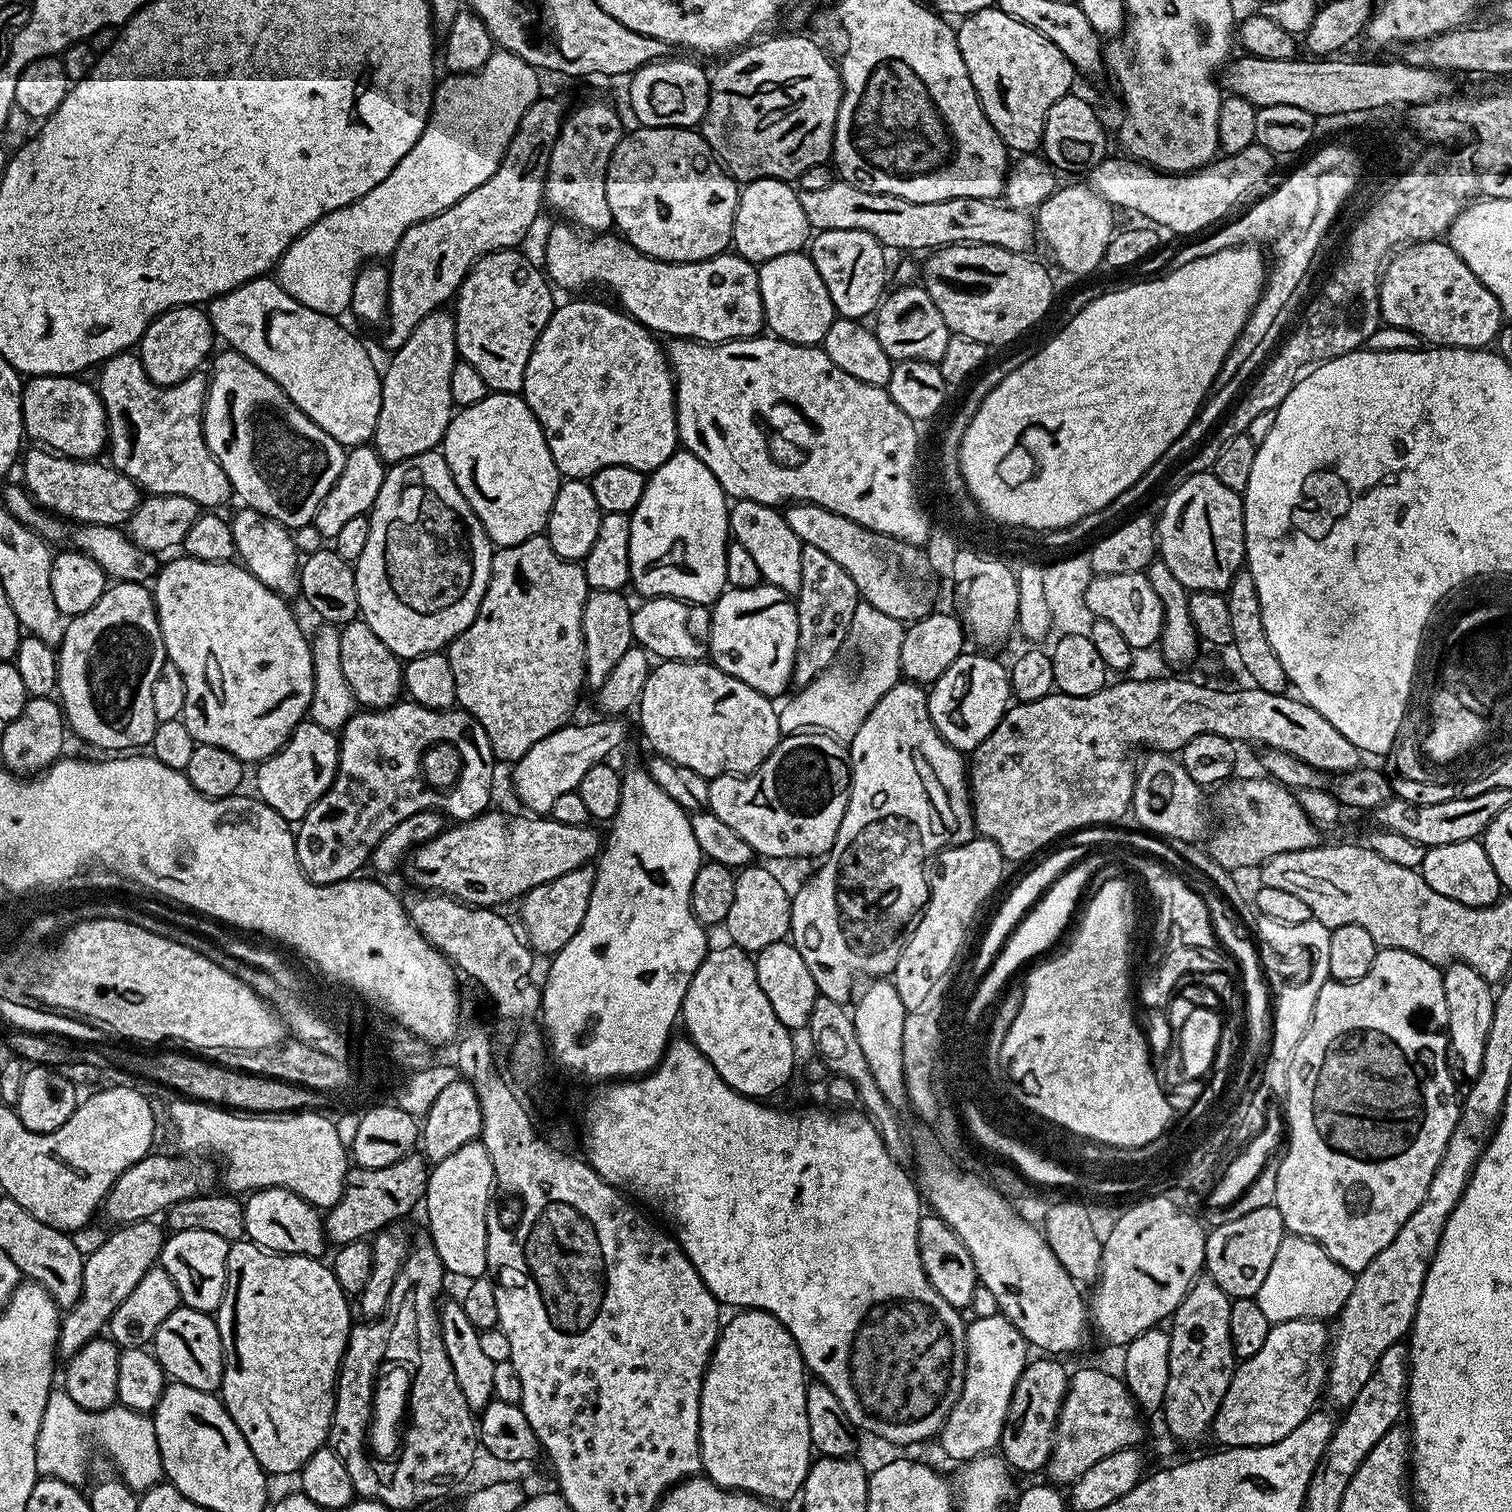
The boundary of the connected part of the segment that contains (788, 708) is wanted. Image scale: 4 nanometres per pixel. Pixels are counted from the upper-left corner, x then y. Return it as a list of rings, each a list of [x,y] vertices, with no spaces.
[[[863,602],[858,605],[854,610],[854,622],[850,626],[846,641],[846,656],[848,652],[852,661],[849,664],[833,664],[822,674],[818,674],[814,682],[799,689],[795,693],[797,696],[789,695],[783,701],[785,704],[779,705],[778,726],[781,733],[816,729],[841,741],[851,741],[870,710],[878,706],[882,694],[886,694],[895,684],[901,683],[900,659],[904,630],[905,625],[890,618],[890,614],[882,614],[882,610],[874,610],[874,606]]]

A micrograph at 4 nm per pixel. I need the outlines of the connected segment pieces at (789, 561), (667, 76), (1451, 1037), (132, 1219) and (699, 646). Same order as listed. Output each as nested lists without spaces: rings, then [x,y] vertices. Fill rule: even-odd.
[[[736,500],[728,510],[728,530],[731,539],[746,546],[754,557],[763,583],[778,586],[789,594],[795,594],[802,586],[802,545],[794,530],[786,526],[783,511],[762,502]]]
[[[672,59],[655,60],[631,73],[627,81],[628,100],[632,103],[637,125],[645,128],[695,129],[704,119],[710,91],[709,73],[704,73],[692,60]]]
[[[1459,962],[1447,965],[1442,975],[1448,1015],[1448,1051],[1455,1071],[1461,1077],[1474,1078],[1482,1070],[1482,1054],[1486,1054],[1486,1038],[1490,1038],[1490,1022],[1494,1022],[1494,988],[1478,970]]]
[[[149,1154],[134,1162],[134,1166],[127,1168],[118,1178],[118,1182],[114,1182],[114,1186],[108,1191],[102,1212],[113,1220],[113,1225],[136,1224],[139,1220],[159,1217],[175,1203],[213,1191],[212,1183],[215,1180],[217,1183],[218,1172],[208,1165],[211,1163],[207,1159],[156,1155]]]
[[[648,598],[641,608],[632,613],[632,638],[639,647],[660,660],[699,660],[708,656],[708,635],[712,618],[709,609],[703,604],[688,604],[682,607],[681,601],[667,598]],[[684,608],[680,616],[674,613]]]

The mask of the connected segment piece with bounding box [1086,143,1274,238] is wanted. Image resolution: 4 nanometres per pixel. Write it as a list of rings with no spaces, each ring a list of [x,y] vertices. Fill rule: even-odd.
[[[1254,143],[1246,146],[1246,150],[1238,150],[1238,154],[1221,155],[1195,172],[1161,174],[1139,160],[1120,156],[1109,154],[1093,168],[1087,169],[1088,187],[1095,190],[1107,204],[1111,204],[1113,209],[1125,208],[1128,212],[1137,212],[1148,219],[1145,221],[1161,229],[1169,228],[1180,236],[1188,236],[1184,238],[1195,237],[1223,221],[1229,215],[1227,212],[1247,192],[1254,191],[1256,184],[1262,183],[1271,174],[1274,160],[1273,152]]]

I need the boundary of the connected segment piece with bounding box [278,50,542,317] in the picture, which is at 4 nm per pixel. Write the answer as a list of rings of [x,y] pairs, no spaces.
[[[503,50],[493,51],[477,72],[445,75],[445,80],[443,77],[432,93],[432,112],[428,115],[428,125],[422,130],[418,142],[414,142],[410,154],[406,154],[406,158],[402,158],[402,162],[398,162],[398,166],[394,166],[394,170],[390,170],[390,174],[386,174],[386,178],[382,178],[382,182],[378,182],[370,194],[350,202],[350,206],[342,206],[326,214],[311,224],[284,251],[278,265],[278,279],[282,287],[295,300],[302,302],[302,306],[310,306],[310,310],[334,317],[339,317],[340,312],[347,313],[350,294],[354,290],[354,278],[365,264],[391,257],[398,242],[402,242],[402,234],[406,234],[410,226],[454,206],[454,202],[466,198],[470,190],[482,186],[482,182],[486,182],[494,170],[498,170],[500,157],[506,154],[508,142],[516,133],[516,124],[522,122],[522,114],[526,114],[535,100],[541,99],[540,80],[536,76],[539,76],[537,69]]]

